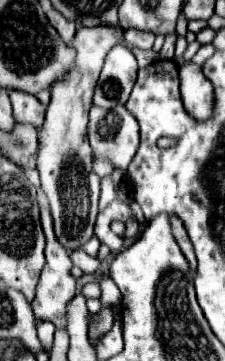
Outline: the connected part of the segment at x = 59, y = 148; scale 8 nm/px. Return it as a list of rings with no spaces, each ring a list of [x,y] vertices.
[[[80,28],[72,40],[76,50],[74,66],[52,84],[52,100],[46,110],[44,128],[38,132],[38,172],[40,188],[48,196],[54,232],[68,252],[78,250],[86,240],[94,236],[94,222],[98,216],[100,178],[92,170],[92,146],[88,142],[88,112],[92,108],[92,96],[98,82],[98,74],[108,50],[120,42],[114,28]]]

